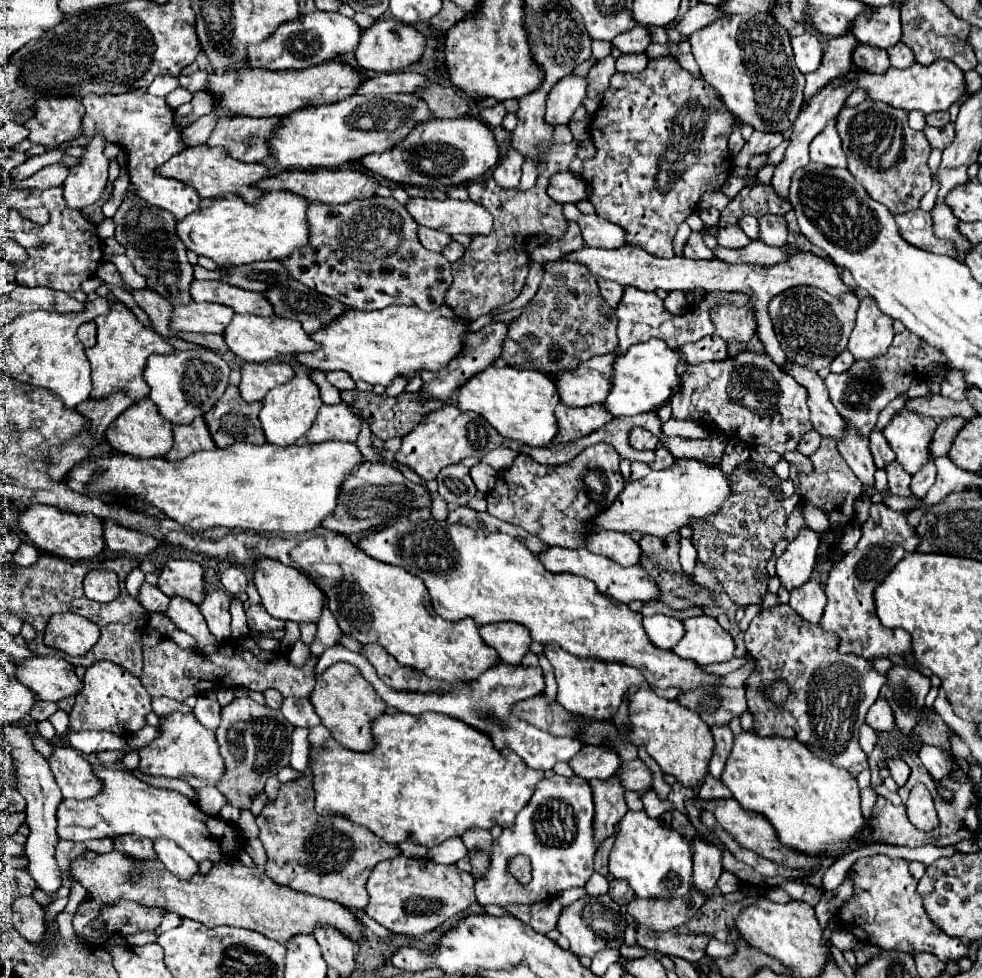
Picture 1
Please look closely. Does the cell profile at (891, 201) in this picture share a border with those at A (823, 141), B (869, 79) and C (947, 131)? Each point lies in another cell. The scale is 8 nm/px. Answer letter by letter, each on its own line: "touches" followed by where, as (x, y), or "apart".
A: touches (841, 144)
B: touches (888, 104)
C: touches (926, 140)

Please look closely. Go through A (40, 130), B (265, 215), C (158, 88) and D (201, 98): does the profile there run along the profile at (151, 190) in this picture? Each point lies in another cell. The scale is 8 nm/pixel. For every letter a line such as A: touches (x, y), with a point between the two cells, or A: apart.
A: touches (81, 118)
B: touches (192, 212)
C: touches (154, 95)
D: touches (175, 122)

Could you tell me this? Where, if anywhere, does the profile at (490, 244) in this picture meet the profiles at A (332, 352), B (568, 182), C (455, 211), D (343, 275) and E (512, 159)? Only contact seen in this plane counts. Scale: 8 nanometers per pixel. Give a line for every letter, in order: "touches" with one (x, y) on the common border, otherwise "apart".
A: touches (455, 313)
B: touches (547, 187)
C: touches (490, 215)
D: touches (451, 283)
E: touches (501, 185)

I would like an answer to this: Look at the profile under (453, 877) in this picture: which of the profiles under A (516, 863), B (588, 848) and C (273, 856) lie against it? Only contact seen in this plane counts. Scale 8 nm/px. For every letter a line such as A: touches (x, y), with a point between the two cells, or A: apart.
A: apart
B: touches (473, 890)
C: touches (370, 874)

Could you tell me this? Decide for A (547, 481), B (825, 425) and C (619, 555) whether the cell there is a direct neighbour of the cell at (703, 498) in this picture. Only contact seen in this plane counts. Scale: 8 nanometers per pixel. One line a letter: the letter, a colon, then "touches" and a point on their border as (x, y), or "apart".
A: touches (609, 505)
B: apart
C: touches (612, 530)

